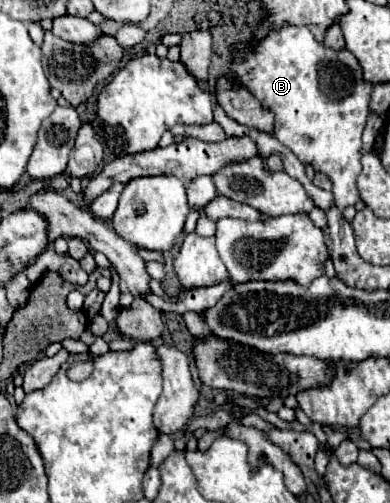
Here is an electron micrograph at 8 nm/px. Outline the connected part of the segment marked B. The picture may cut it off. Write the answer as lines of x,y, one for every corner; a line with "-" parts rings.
284,23
282,29
270,29
260,41
252,37
242,49
234,45
230,61
236,81
246,87
256,99
262,99
262,107
270,107
270,111
274,111
272,137
294,151
294,155
304,165
312,165
316,173
330,177
338,209
356,205
360,199
356,179
362,171
362,133
370,115
370,95
374,89
370,81
364,81
358,59
348,49
336,51
324,43
318,43
314,35
310,35
308,27
294,27
290,23

